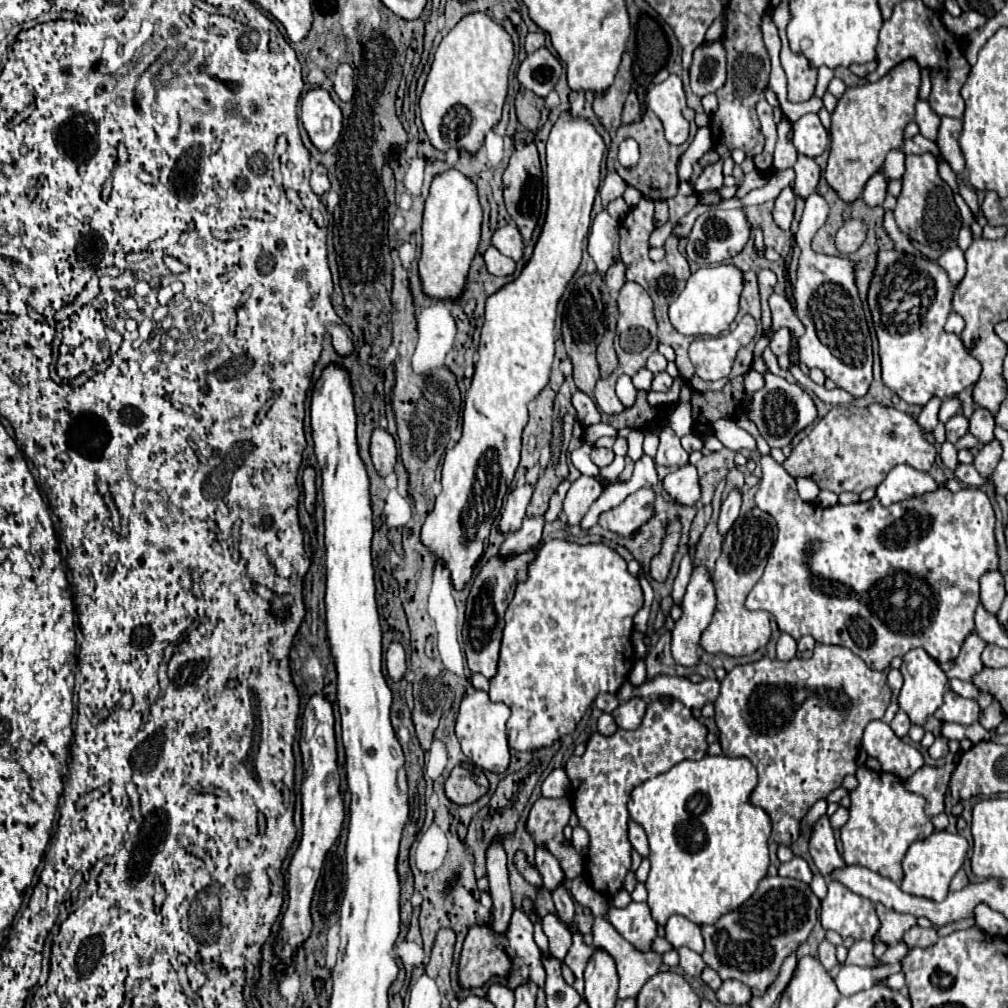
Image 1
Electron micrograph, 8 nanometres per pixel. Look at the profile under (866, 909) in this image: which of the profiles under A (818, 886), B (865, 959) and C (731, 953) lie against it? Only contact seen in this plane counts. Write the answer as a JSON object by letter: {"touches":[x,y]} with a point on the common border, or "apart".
{"A":{"touches":[826,892]},"B":{"touches":[865,939]},"C":{"touches":[819,910]}}

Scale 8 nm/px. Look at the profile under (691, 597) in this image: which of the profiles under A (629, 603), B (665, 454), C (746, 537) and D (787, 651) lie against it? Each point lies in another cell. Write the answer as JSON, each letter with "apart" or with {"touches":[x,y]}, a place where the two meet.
{"A":"apart","B":"apart","C":{"touches":[713,611]},"D":"apart"}

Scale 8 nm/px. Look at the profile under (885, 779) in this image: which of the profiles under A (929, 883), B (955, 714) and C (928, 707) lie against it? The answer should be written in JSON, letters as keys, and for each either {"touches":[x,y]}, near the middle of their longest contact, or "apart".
{"A":{"touches":[906,852]},"B":"apart","C":"apart"}

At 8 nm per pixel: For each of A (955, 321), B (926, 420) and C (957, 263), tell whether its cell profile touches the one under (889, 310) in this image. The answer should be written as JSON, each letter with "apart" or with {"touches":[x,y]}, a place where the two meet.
{"A":{"touches":[945,329]},"B":{"touches":[930,398]},"C":{"touches":[945,272]}}

